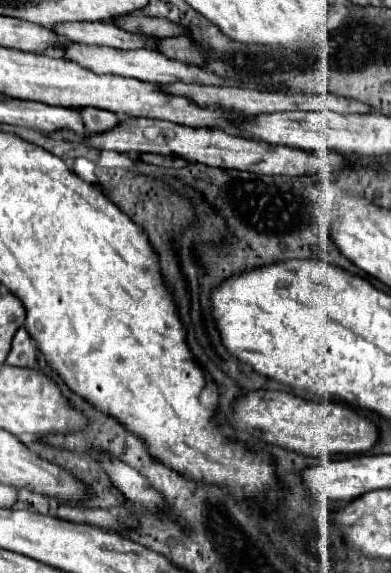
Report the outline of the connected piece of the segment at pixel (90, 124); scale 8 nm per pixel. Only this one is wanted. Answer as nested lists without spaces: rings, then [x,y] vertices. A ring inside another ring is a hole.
[[[80,107],[76,111],[82,117],[86,131],[92,131],[92,133],[102,133],[106,129],[112,129],[118,123],[118,115],[112,111],[106,111],[106,109]]]

